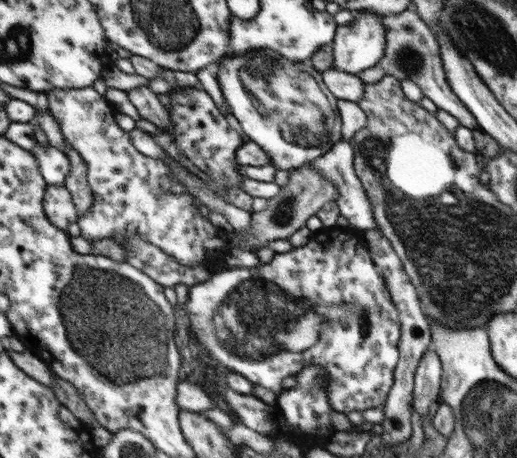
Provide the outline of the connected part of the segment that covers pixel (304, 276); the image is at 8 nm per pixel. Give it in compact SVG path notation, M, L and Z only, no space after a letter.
M336 224L329 229L321 228L312 233L305 245L275 254L268 264L211 275L206 281L190 286L188 296L184 308L197 343L204 345L208 355L218 363L230 367L253 385L265 387L278 397L284 390L282 379L311 365L321 365L329 377L327 398L334 411L347 414L385 406L399 360L401 323L387 283L372 262L359 230Z

